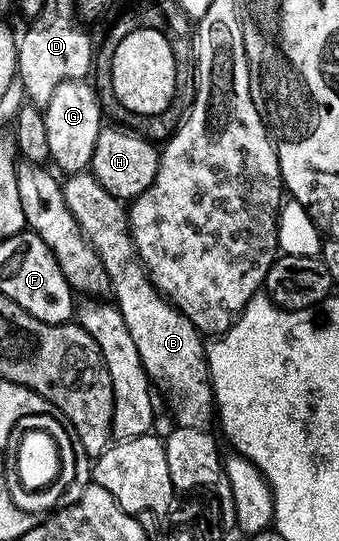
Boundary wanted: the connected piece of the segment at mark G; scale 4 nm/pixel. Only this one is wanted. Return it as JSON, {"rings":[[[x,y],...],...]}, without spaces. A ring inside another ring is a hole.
{"rings":[[[86,80],[66,81],[53,91],[53,99],[45,107],[45,131],[49,135],[50,160],[55,161],[56,170],[64,169],[64,174],[82,173],[93,159],[93,147],[101,128],[99,122],[99,101]]]}

